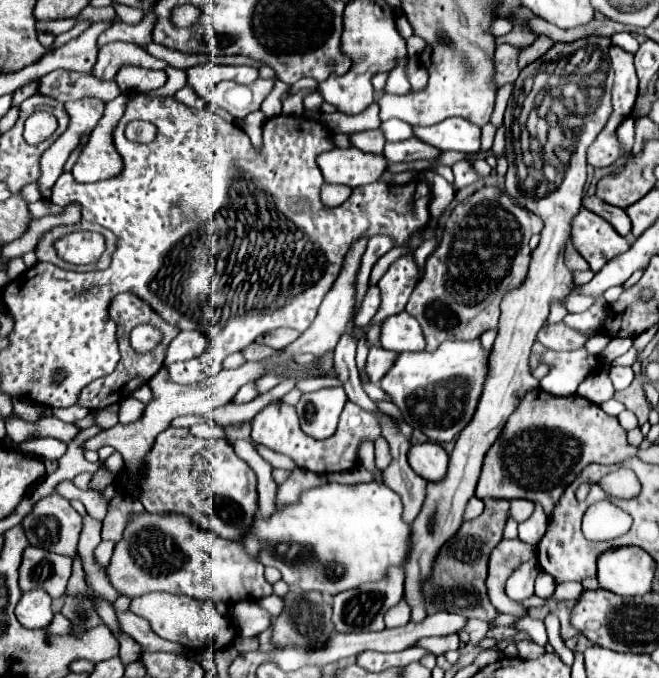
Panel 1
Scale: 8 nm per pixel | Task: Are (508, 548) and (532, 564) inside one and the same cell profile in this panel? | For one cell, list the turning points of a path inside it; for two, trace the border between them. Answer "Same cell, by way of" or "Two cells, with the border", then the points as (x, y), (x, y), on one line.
Two cells, with the border (520, 602), (512, 600), (507, 595), (506, 582), (525, 561), (529, 561), (535, 555)

